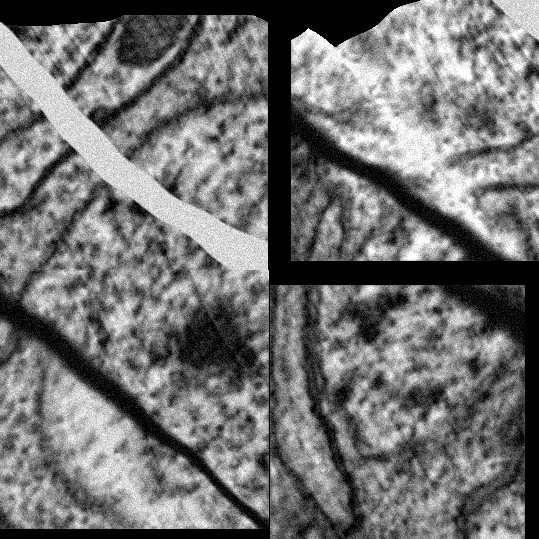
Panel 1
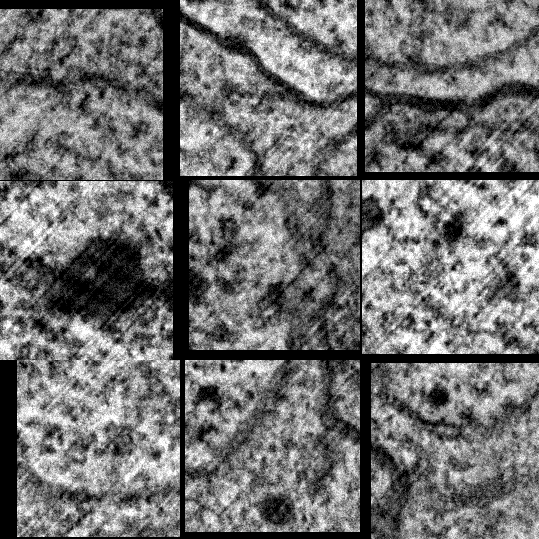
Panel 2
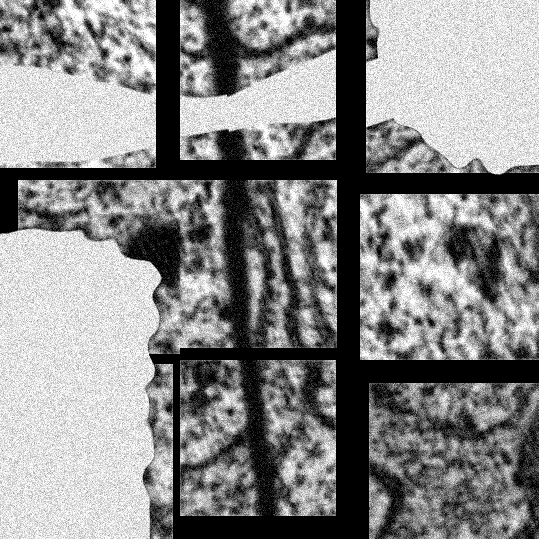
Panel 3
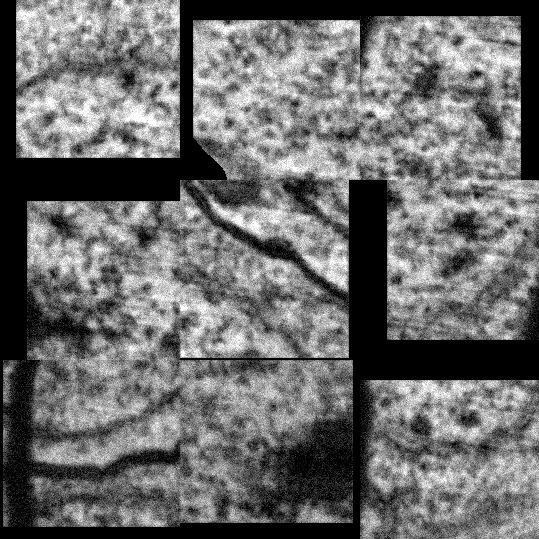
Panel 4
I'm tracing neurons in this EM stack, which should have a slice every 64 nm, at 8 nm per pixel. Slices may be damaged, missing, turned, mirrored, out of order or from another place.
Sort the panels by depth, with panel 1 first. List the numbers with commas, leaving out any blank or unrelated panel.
1, 3, 4, 2

